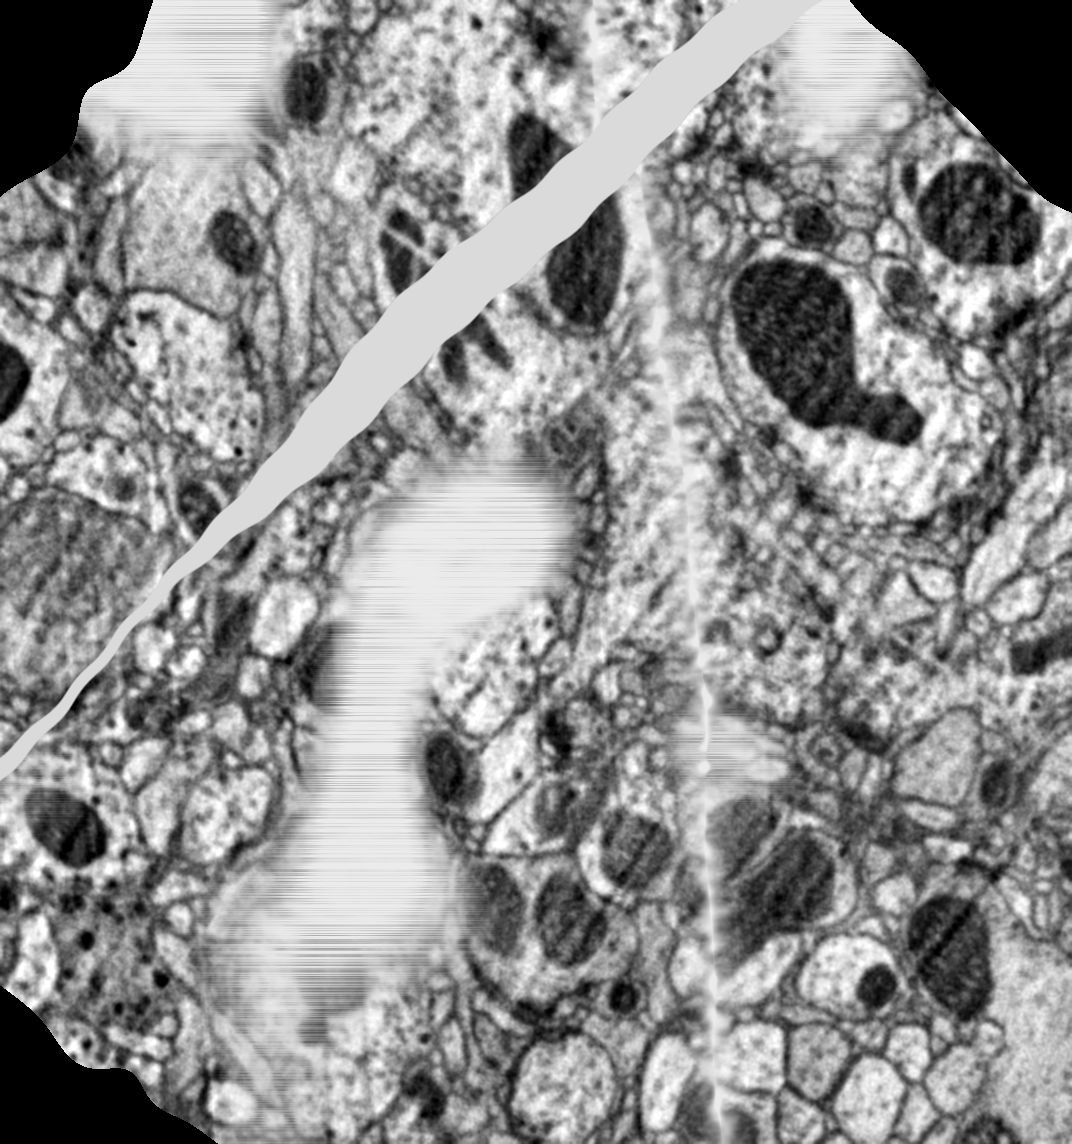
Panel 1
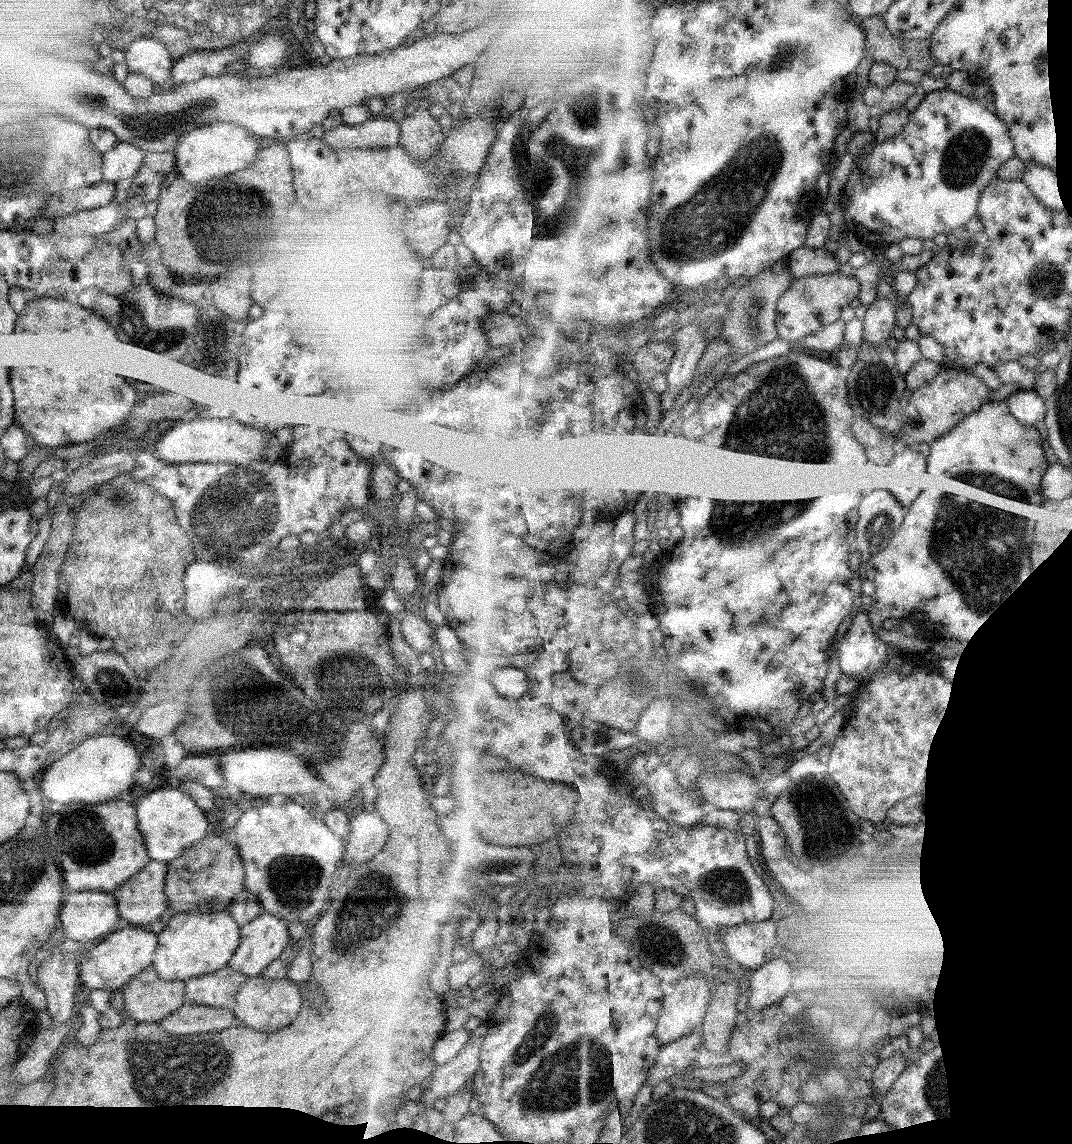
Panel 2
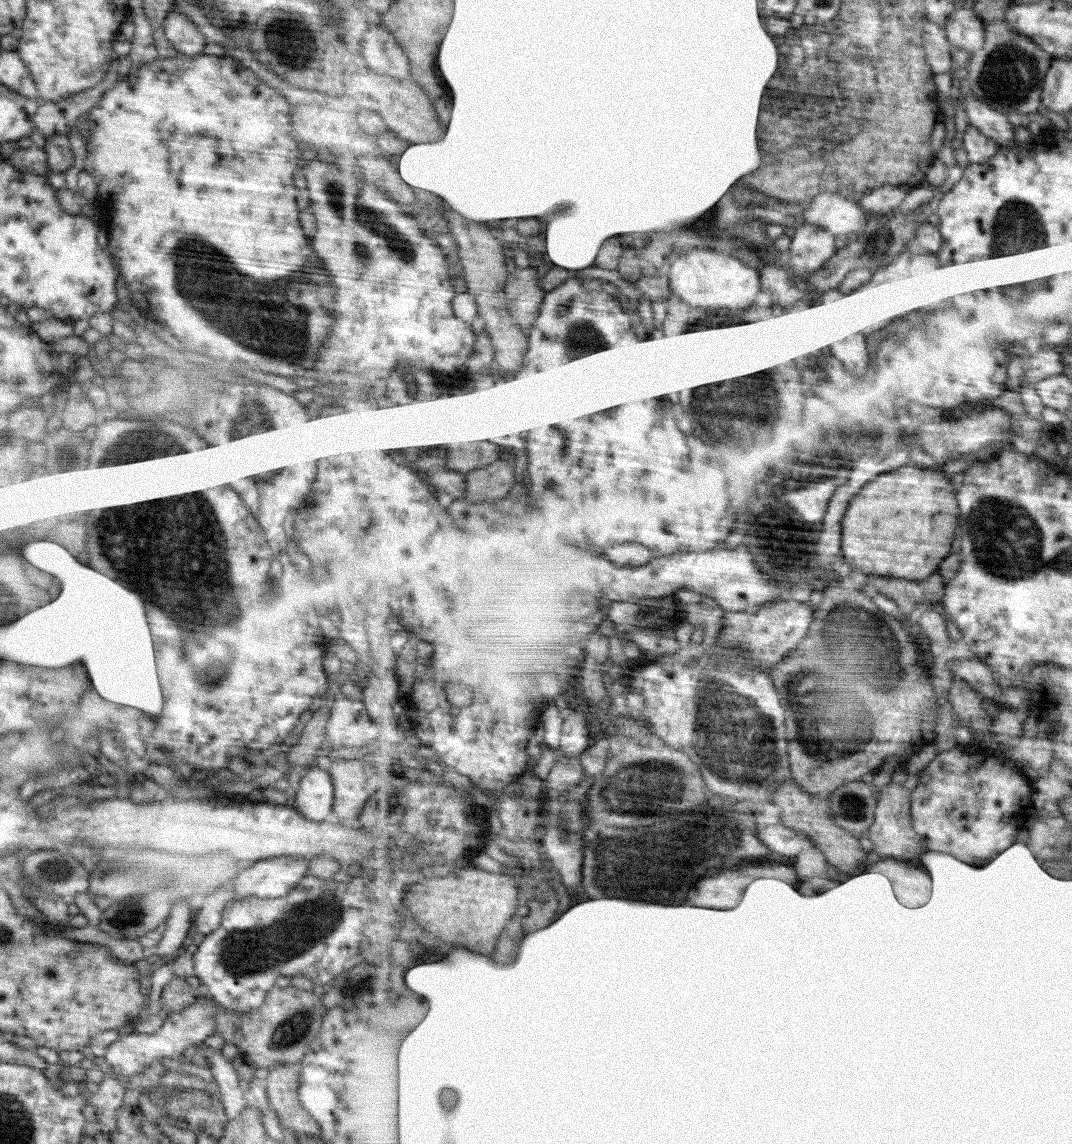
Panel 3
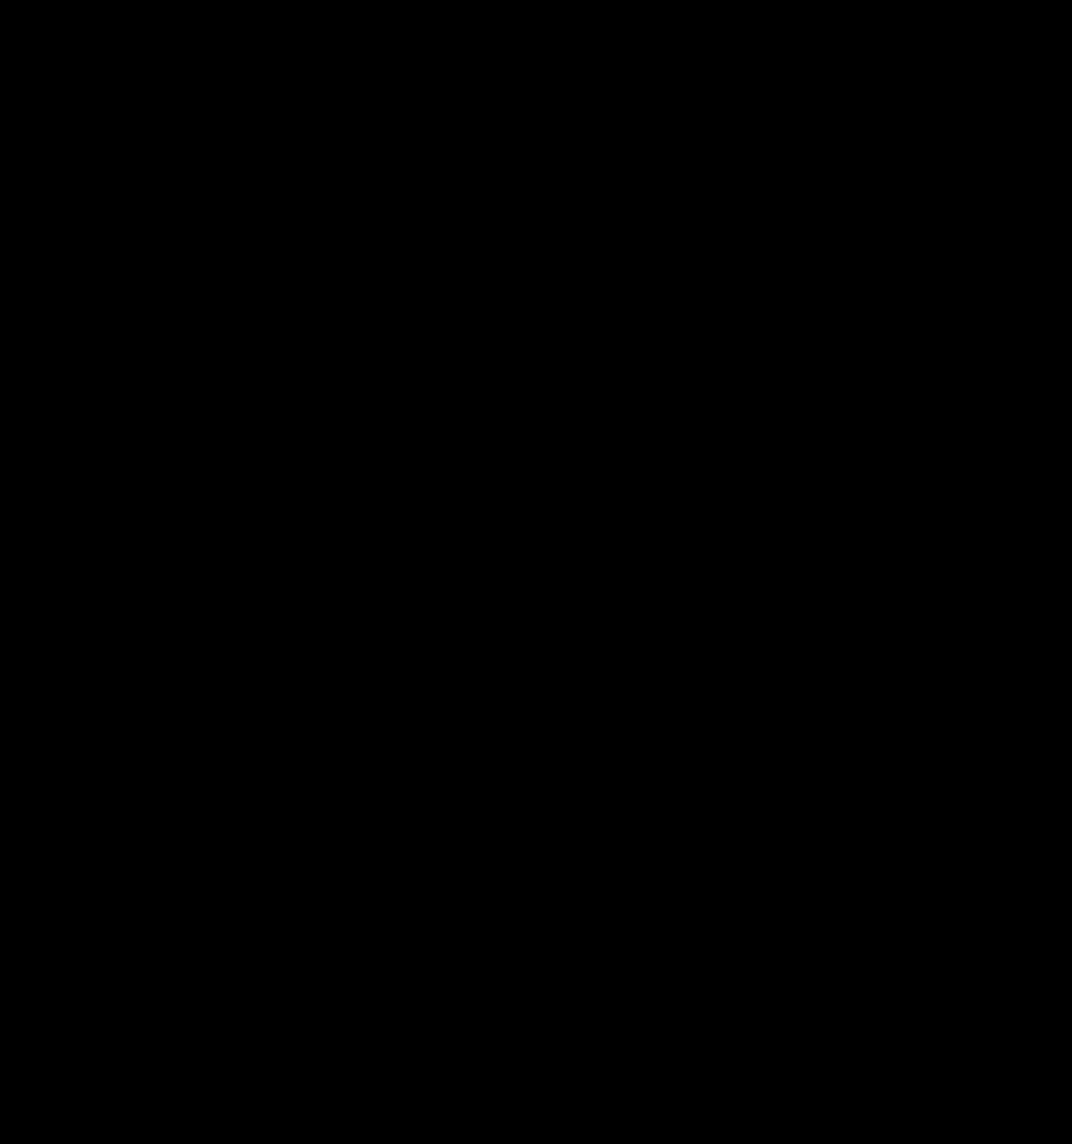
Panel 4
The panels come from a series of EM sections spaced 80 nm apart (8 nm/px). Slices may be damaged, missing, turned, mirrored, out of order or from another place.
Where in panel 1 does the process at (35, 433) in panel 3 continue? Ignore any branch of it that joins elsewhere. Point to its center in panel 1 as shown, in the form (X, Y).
(806, 179)

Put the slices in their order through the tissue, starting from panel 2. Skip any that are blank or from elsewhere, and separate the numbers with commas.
2, 1, 3

